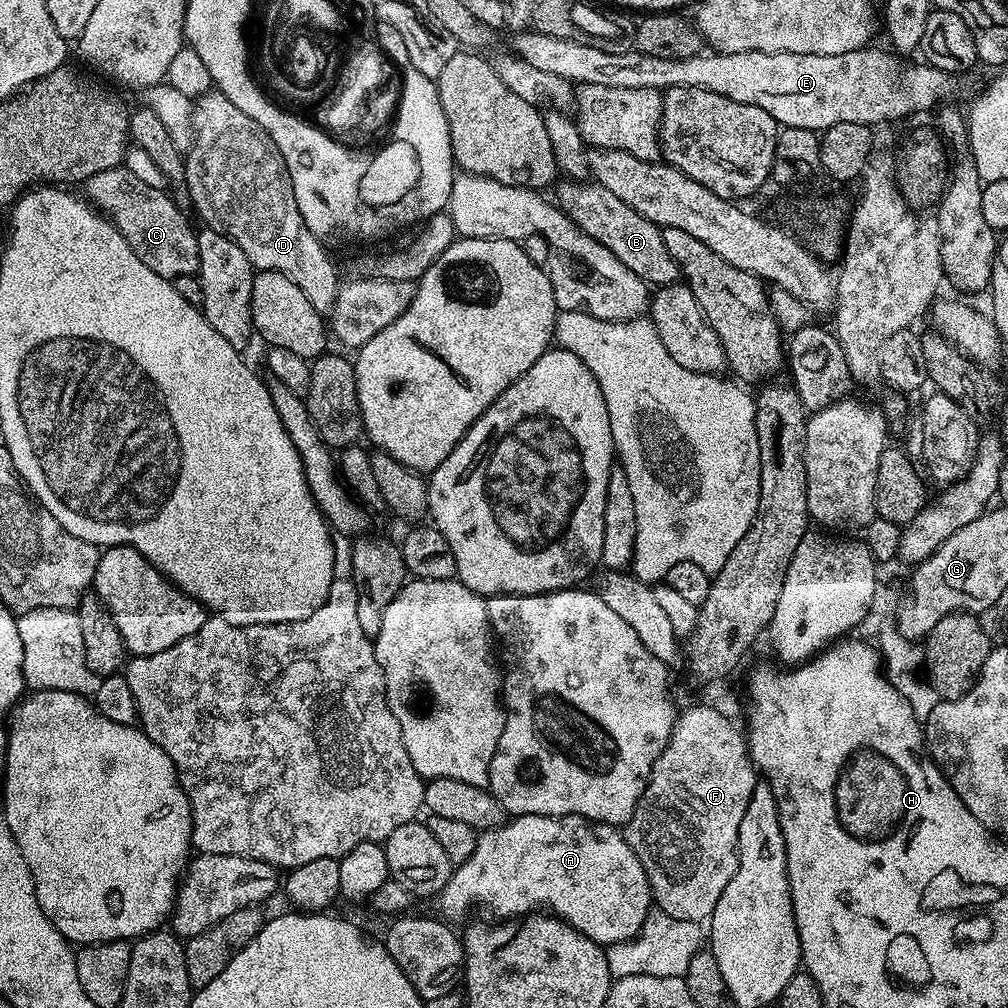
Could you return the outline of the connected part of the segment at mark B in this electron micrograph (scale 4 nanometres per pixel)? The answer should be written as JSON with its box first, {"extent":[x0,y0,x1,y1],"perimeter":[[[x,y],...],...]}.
{"extent":[554,179,681,288],"perimeter":[[[565,179],[559,181],[557,186],[554,195],[557,205],[588,237],[610,249],[624,266],[630,267],[646,284],[657,288],[675,284],[681,279],[680,268],[666,248],[663,229],[643,218],[632,206],[627,206],[622,198],[615,197],[610,190],[595,182]]]}

